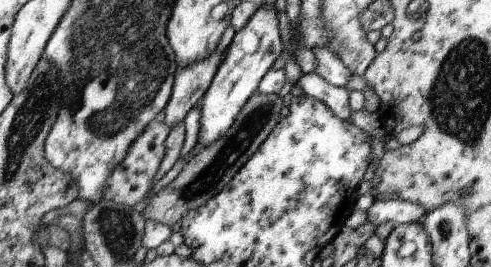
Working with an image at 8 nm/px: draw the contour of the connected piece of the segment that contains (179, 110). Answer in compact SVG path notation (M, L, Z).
M232 31L226 32L222 36L220 48L214 50L208 58L204 58L204 60L192 64L192 66L186 64L186 68L178 66L170 101L161 115L165 123L169 125L170 130L183 122L188 112L206 94L206 90L210 87L219 68L224 50L229 48L232 43L232 35Z

